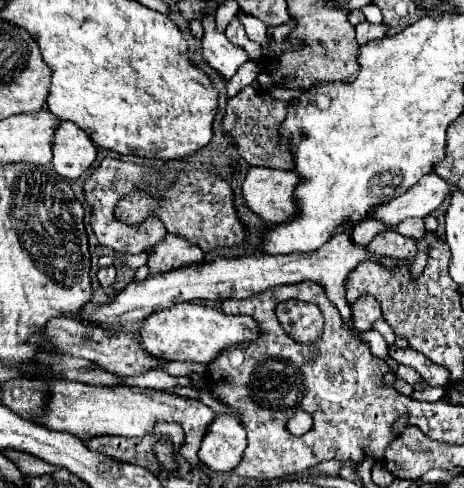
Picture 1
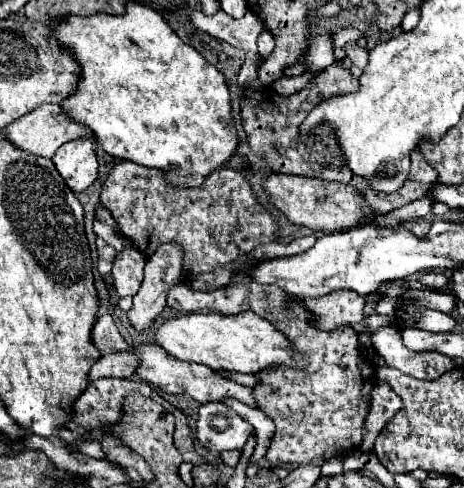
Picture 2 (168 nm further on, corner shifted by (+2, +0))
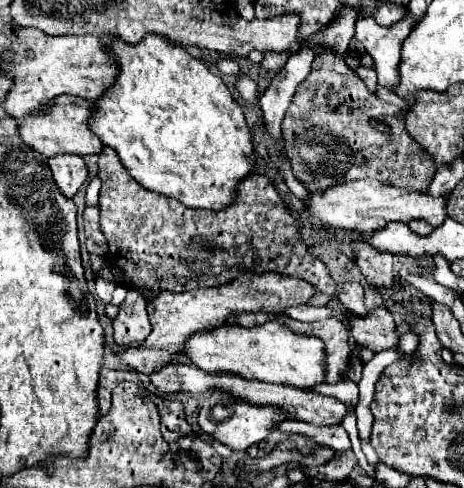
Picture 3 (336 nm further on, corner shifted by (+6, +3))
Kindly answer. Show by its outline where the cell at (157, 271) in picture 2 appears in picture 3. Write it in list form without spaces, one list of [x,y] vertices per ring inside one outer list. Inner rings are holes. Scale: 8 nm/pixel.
[[[124,299],[124,303],[120,305],[120,313],[114,319],[114,341],[118,345],[140,345],[152,331],[146,303],[138,301],[140,299]]]

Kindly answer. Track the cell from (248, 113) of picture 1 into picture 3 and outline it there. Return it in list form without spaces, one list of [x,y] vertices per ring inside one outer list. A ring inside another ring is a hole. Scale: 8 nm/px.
[[[324,53],[314,61],[312,67],[314,73],[310,73],[294,93],[292,105],[284,115],[282,121],[282,139],[286,143],[286,153],[290,163],[294,165],[294,177],[304,183],[306,189],[316,191],[316,189],[326,189],[336,183],[348,183],[356,179],[378,179],[380,183],[394,185],[394,187],[404,187],[410,191],[424,191],[434,173],[434,161],[430,159],[428,153],[424,153],[414,139],[404,129],[404,119],[406,113],[400,107],[394,107],[390,103],[384,103],[378,99],[364,81],[346,65],[344,57],[338,53]],[[368,117],[382,119],[392,127],[390,135],[384,135],[376,131],[374,127],[368,125]]]

